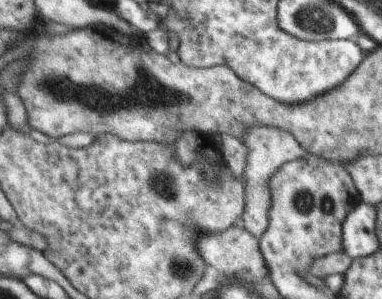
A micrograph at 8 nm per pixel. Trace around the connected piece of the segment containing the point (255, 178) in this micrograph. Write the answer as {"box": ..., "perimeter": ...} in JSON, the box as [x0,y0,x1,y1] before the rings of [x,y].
{"box":[240,126,309,239],"perimeter":[[[259,126],[258,128],[247,128],[245,135],[240,139],[247,147],[249,153],[247,165],[243,172],[246,185],[246,213],[242,218],[242,226],[256,239],[266,231],[269,224],[269,207],[271,204],[271,191],[269,188],[270,178],[286,162],[306,157],[309,153],[301,146],[299,141],[288,132],[280,128],[270,126]]]}

